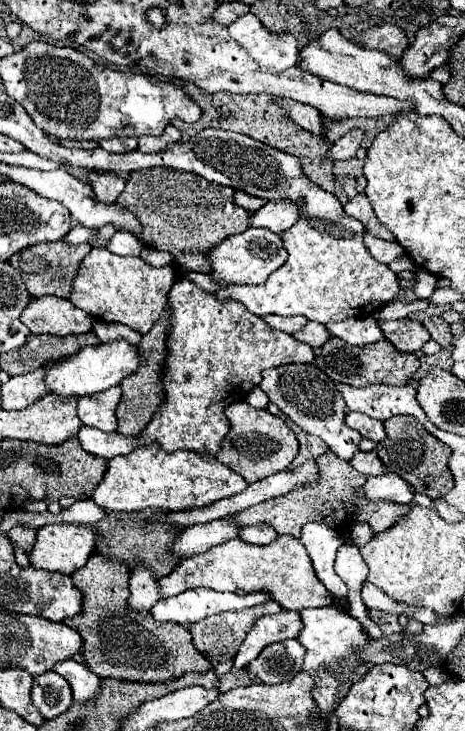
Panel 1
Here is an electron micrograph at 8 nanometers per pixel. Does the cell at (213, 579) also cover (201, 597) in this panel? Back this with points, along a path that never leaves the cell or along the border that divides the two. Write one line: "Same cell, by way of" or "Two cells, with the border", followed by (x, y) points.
Two cells, with the border (159, 600), (174, 597), (174, 595), (179, 595), (188, 589), (195, 589), (196, 587), (207, 587), (219, 592), (235, 592)

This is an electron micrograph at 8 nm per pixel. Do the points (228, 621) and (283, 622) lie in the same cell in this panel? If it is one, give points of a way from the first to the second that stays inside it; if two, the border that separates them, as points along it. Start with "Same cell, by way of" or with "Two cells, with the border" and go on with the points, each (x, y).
Two cells, with the border (234, 660), (240, 645), (244, 642), (254, 623), (260, 617), (278, 614), (283, 610)

